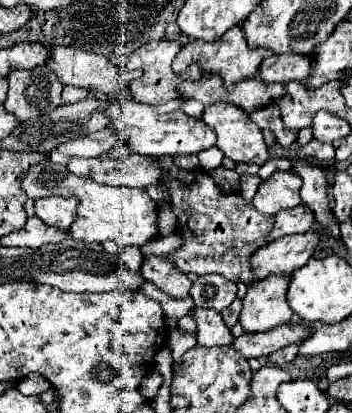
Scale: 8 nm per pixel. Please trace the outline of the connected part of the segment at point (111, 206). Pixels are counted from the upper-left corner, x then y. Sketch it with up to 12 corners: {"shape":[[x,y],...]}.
{"shape":[[49,158],[21,176],[31,200],[75,196],[71,238],[143,246],[157,204],[141,188],[97,184]]}

